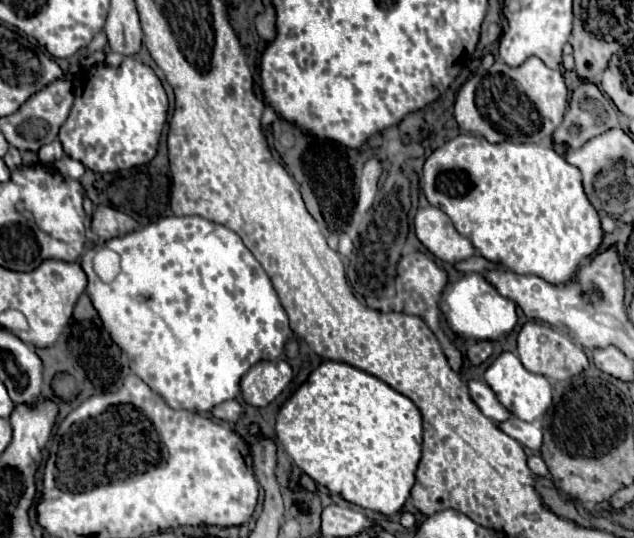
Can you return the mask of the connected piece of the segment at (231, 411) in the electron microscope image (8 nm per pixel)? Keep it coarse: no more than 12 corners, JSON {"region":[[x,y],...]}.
{"region":[[227,400],[213,408],[223,422],[239,422],[245,408],[239,400]]}

